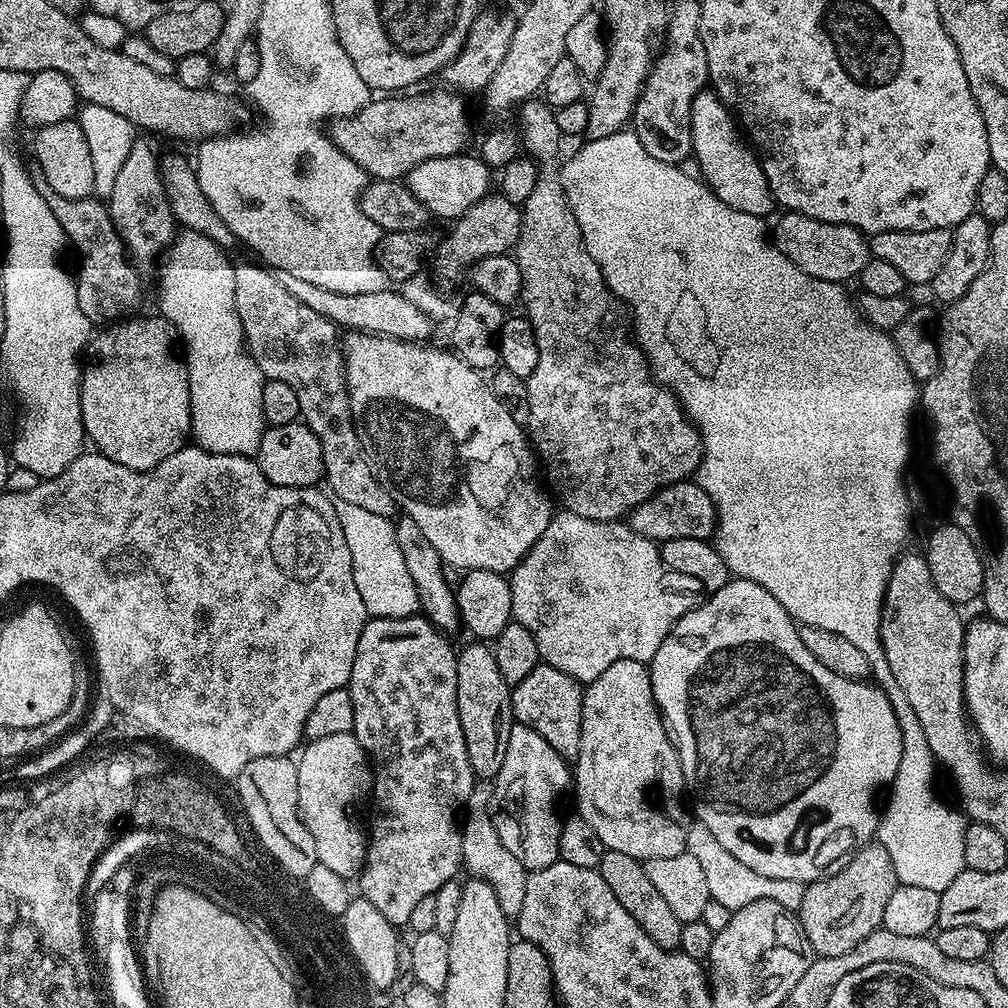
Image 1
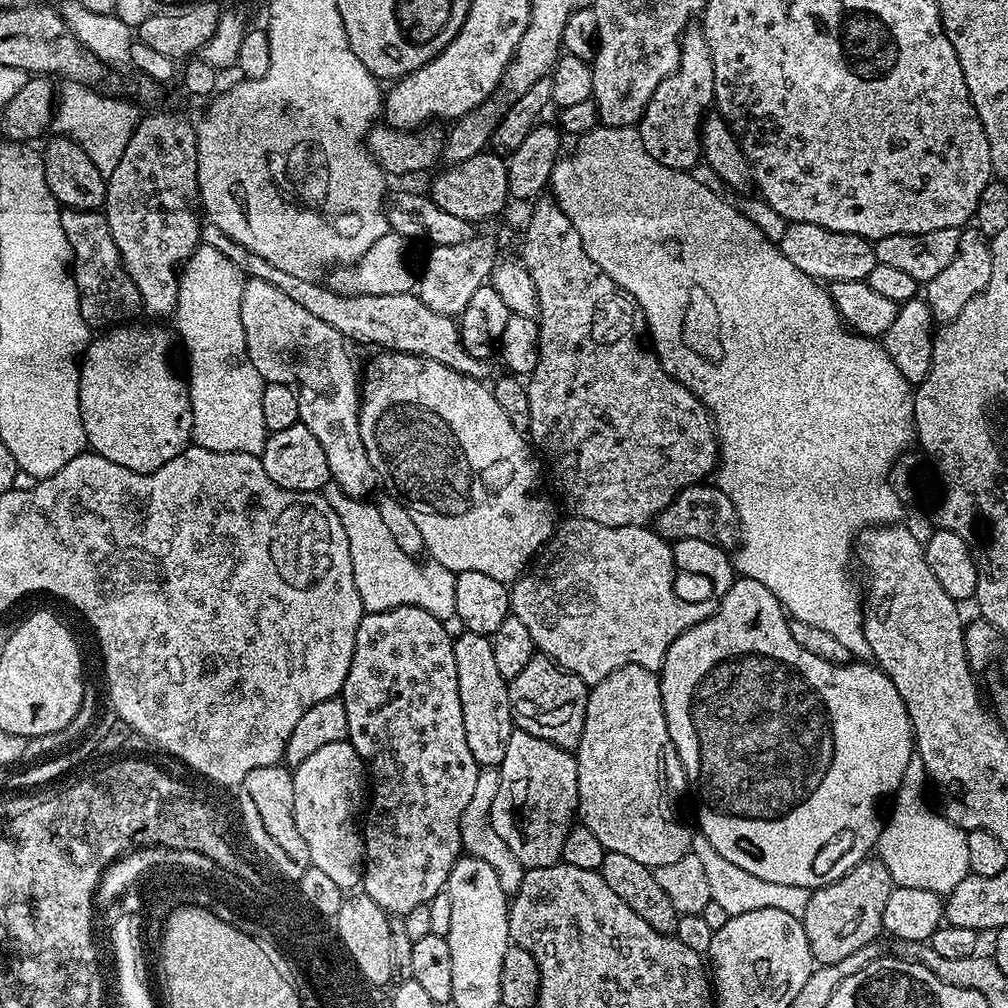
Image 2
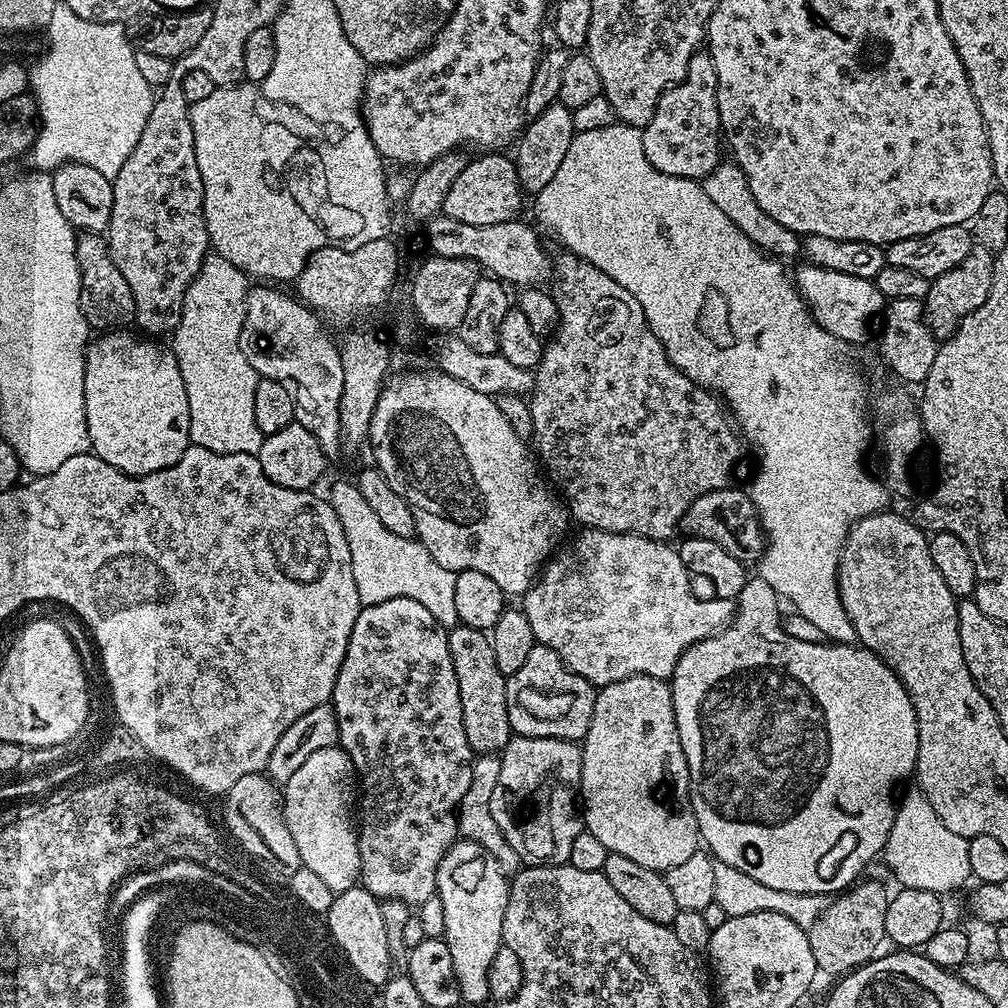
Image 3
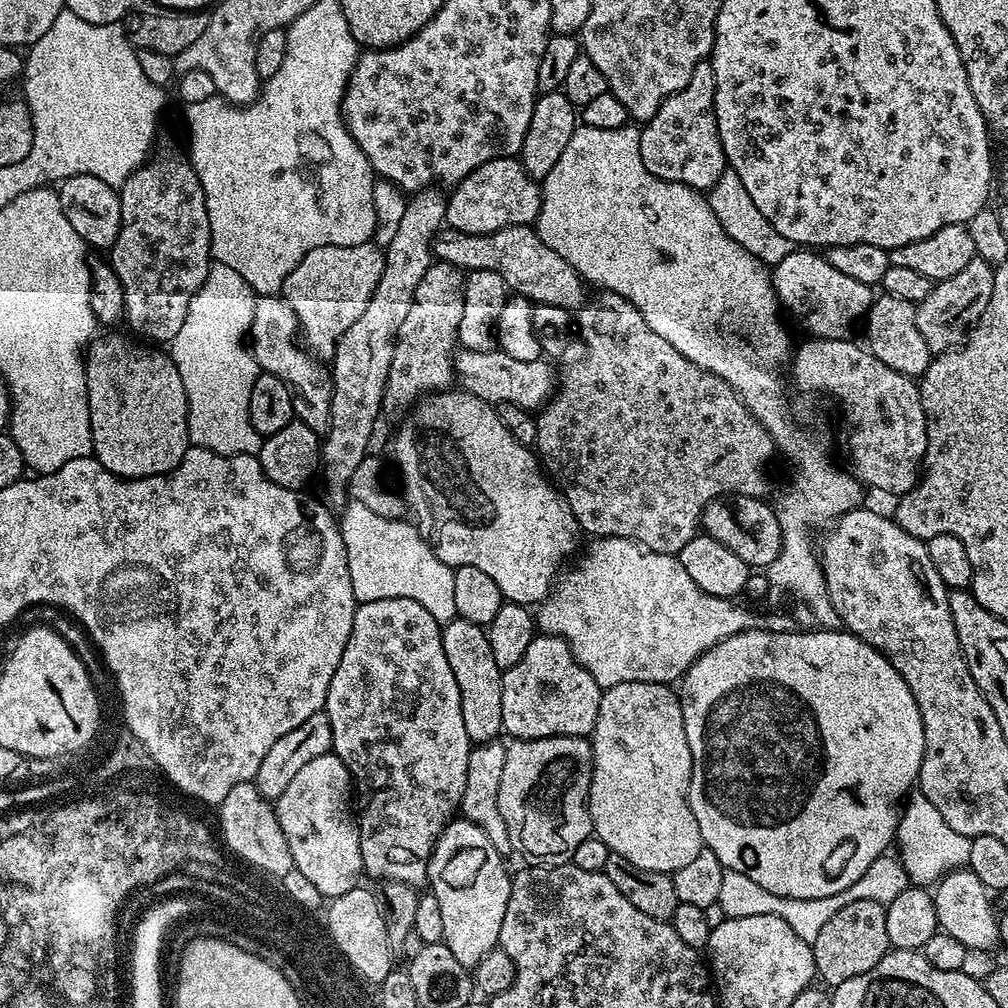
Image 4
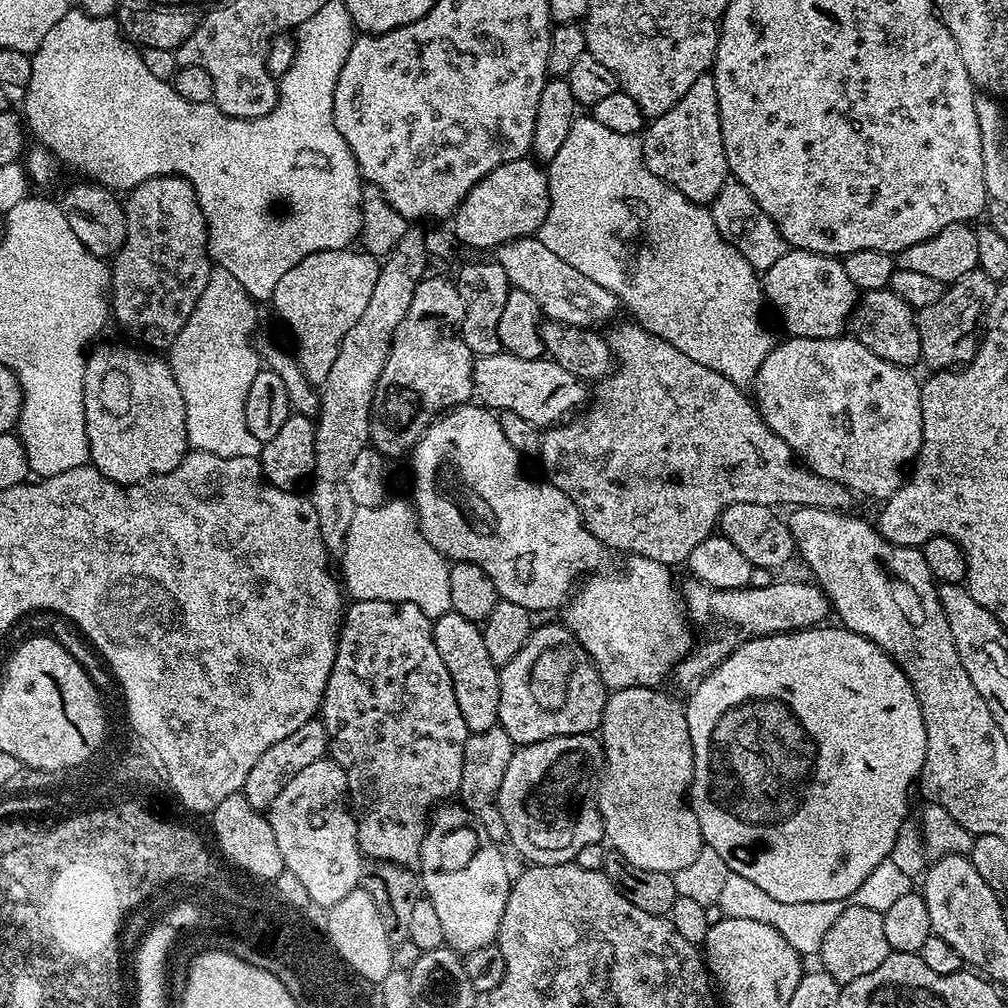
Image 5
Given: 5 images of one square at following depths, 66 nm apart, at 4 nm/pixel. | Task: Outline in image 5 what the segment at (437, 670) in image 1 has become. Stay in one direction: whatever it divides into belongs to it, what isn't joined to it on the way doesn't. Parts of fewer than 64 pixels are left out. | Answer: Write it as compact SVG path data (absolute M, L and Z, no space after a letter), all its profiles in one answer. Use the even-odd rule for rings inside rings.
M352 600L347 605L342 617L340 639L336 641L334 666L330 670L330 678L326 682L324 701L320 704L318 716L324 721L331 759L335 760L338 766L342 766L342 770L346 774L350 808L355 813L356 837L360 843L361 853L367 859L369 856L369 861L372 862L387 862L405 866L419 865L422 842L428 832L430 817L434 809L441 802L451 801L460 790L462 754L470 733L462 718L462 710L458 710L458 698L454 698L454 682L450 678L450 670L446 670L446 662L442 662L442 654L438 654L438 646L432 637L432 626L433 621L428 619L428 615L410 602Z

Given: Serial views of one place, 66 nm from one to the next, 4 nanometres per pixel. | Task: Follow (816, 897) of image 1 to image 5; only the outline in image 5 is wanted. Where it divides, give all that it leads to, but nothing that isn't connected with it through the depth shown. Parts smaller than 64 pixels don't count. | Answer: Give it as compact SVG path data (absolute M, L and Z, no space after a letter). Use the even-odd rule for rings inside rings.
M845 905L842 914L835 924L830 926L822 940L818 960L822 962L823 971L828 972L843 986L882 966L891 952L883 929L883 921L883 913L876 910L858 905Z

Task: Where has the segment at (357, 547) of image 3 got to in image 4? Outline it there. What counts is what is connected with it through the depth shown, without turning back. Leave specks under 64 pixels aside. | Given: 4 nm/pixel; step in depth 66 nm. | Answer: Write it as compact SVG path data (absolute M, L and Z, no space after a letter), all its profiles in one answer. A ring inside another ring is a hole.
M352 500L344 505L338 516L342 542L346 546L346 562L350 566L350 586L354 586L354 598L360 603L374 602L382 598L410 598L418 606L426 606L430 614L441 624L449 624L457 619L454 606L454 570L444 564L434 554L434 550L424 541L420 529L407 519L391 520L374 514L374 510L362 506L362 502Z

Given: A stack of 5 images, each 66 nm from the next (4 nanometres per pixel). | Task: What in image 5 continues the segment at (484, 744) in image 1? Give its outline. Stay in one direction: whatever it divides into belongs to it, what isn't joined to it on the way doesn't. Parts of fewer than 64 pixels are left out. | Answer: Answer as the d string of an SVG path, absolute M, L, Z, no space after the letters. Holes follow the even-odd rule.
M450 611L434 621L432 637L438 646L438 654L442 654L442 662L446 662L446 670L450 670L450 678L454 682L454 698L458 698L458 710L462 710L462 718L469 733L485 732L497 727L500 719L500 668L490 662L481 625Z

